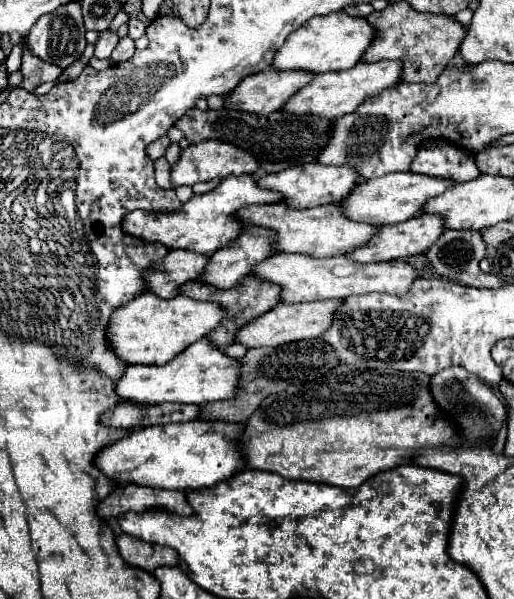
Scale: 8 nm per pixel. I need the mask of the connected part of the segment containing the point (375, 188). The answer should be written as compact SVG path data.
M397 172L397 174L385 174L375 180L361 182L355 186L351 192L351 198L343 202L345 214L351 220L357 222L367 222L375 226L385 226L385 224L399 224L405 220L411 220L419 214L425 212L425 204L443 194L447 188L451 188L455 180L451 178L435 178L435 176L425 176L425 174L415 174L415 172Z

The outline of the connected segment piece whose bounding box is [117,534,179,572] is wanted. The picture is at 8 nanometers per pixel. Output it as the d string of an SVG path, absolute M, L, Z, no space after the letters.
M127 534L117 538L117 546L127 564L147 572L155 572L161 566L179 564L179 554L175 554L175 550L163 546L147 546L147 542L139 542L139 538L131 538Z

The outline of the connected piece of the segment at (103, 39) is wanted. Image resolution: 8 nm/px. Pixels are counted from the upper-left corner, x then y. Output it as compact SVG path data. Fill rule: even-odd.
M105 30L105 32L99 36L97 44L95 44L95 58L107 58L107 56L111 56L113 48L117 46L117 42L119 42L117 34L111 34L111 32Z

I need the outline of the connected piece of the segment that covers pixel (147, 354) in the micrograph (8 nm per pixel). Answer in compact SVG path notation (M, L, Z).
M151 292L121 306L115 316L111 316L111 346L129 364L167 364L171 358L181 354L193 342L205 338L211 330L219 326L227 310L215 302L201 302L187 296L177 296L163 300Z

